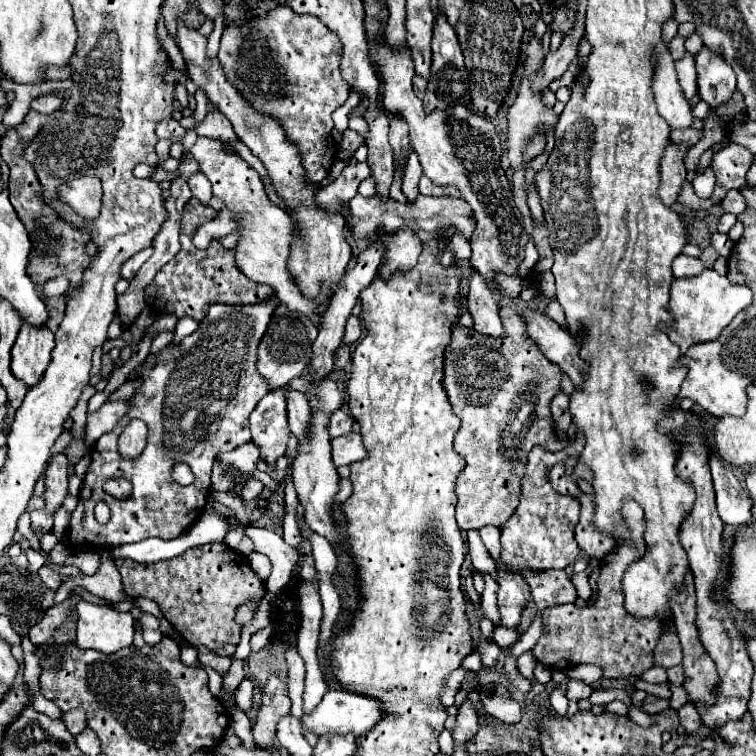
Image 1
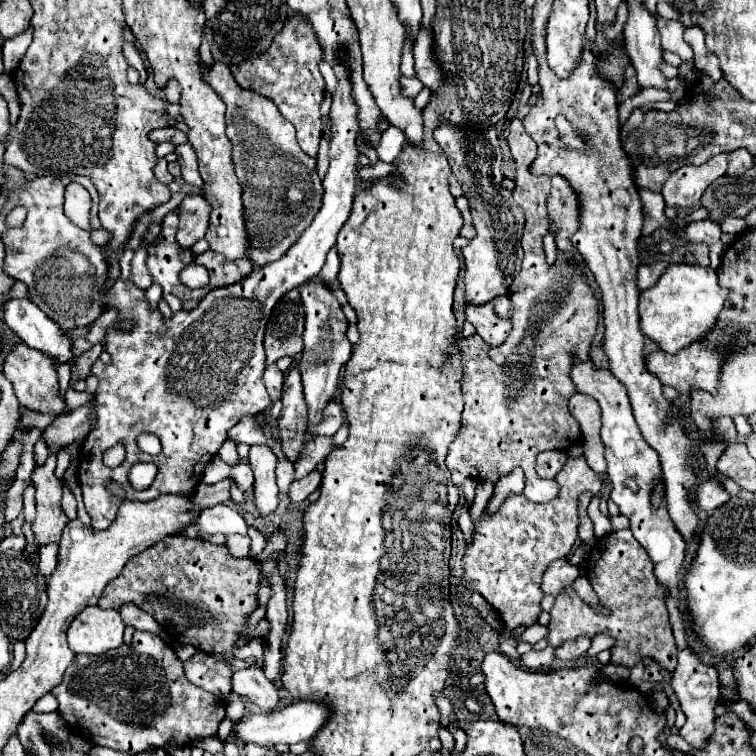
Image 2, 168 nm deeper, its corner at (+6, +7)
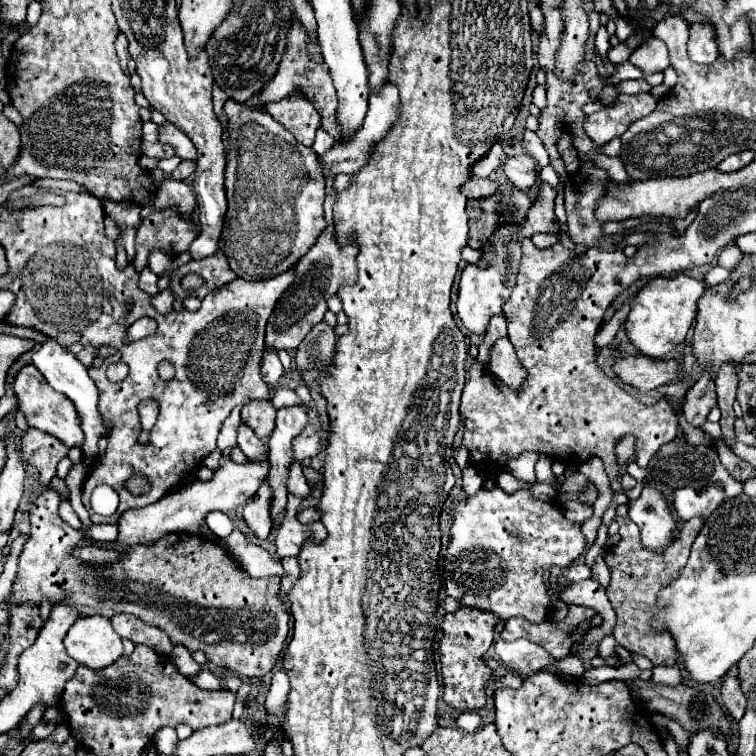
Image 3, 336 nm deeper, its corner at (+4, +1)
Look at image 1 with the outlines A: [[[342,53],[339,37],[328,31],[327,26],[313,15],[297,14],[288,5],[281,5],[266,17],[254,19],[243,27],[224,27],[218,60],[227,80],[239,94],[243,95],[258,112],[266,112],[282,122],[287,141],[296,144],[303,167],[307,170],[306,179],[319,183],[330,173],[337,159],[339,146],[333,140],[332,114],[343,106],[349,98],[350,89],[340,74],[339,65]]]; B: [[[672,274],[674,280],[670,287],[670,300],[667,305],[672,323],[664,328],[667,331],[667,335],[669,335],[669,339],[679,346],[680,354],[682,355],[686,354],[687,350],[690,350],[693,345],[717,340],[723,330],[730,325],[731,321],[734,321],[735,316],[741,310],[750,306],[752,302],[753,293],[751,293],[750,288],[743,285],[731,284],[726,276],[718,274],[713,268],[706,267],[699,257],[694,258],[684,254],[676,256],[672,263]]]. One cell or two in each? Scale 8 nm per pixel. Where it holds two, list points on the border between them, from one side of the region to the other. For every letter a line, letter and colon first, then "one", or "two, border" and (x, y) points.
A: one
B: two, border (706, 268), (695, 275), (674, 279)

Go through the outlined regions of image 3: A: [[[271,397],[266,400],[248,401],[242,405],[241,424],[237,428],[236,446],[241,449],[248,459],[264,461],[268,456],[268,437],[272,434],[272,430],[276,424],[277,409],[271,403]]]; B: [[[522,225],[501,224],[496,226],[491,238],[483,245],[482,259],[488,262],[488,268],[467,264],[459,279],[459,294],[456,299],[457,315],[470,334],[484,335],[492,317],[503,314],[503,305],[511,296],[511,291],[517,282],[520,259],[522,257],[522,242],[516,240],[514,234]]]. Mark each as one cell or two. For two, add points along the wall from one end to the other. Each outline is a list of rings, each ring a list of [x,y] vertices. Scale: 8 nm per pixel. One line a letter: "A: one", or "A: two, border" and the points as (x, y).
A: two, border (242, 422), (256, 436), (266, 441)
B: one

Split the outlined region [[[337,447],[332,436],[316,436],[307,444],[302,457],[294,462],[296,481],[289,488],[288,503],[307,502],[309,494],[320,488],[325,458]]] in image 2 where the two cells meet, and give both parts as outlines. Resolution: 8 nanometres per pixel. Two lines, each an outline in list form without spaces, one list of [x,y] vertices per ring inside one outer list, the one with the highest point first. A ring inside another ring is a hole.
[[[316,436],[312,442],[303,449],[301,458],[294,462],[294,478],[302,479],[312,473],[320,464],[324,464],[325,458],[337,449],[332,436]]]
[[[320,464],[312,473],[305,475],[302,479],[293,481],[286,498],[288,503],[293,505],[300,502],[307,502],[309,494],[320,488],[323,472],[324,464]]]

